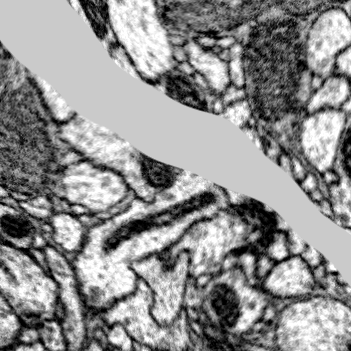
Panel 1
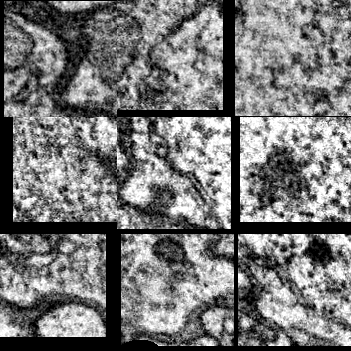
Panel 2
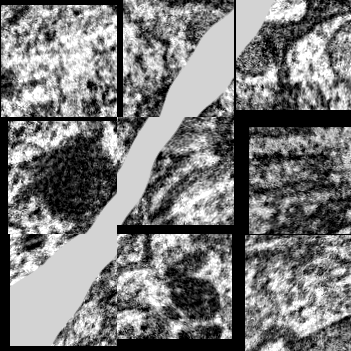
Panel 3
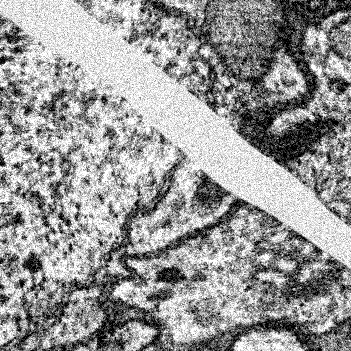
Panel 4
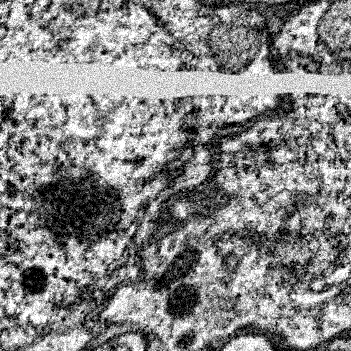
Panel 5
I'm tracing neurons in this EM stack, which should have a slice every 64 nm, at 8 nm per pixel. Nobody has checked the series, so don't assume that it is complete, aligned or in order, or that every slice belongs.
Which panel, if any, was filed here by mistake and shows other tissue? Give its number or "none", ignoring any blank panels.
1

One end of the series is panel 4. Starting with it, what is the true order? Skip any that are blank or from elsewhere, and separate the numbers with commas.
4, 2, 5, 3

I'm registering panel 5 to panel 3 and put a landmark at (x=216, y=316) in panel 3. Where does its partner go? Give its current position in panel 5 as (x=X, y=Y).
(x=199, y=313)

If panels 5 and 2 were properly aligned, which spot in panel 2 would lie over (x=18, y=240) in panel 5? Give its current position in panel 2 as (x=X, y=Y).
(x=337, y=204)

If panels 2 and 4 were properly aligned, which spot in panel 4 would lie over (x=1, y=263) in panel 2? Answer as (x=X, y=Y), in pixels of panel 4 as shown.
(x=334, y=295)

